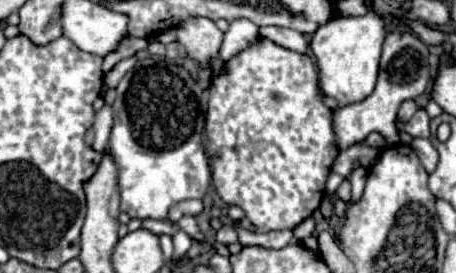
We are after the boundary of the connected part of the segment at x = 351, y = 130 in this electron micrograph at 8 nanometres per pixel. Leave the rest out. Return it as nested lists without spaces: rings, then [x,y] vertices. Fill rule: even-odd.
[[[389,32],[387,34],[385,44],[383,44],[383,56],[381,56],[379,80],[377,80],[375,92],[363,102],[349,104],[333,112],[333,130],[335,130],[335,142],[339,150],[347,150],[349,146],[363,142],[363,138],[367,138],[371,132],[381,134],[387,146],[399,144],[399,130],[395,126],[397,110],[401,102],[415,100],[425,92],[429,84],[429,60],[427,58],[429,58],[427,46],[411,32]]]

